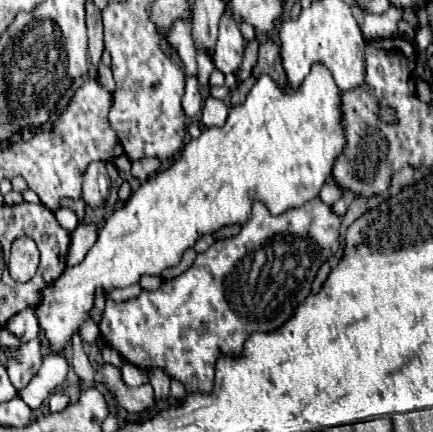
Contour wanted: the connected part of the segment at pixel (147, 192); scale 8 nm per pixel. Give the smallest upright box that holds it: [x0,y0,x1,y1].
[36,63,344,351]

